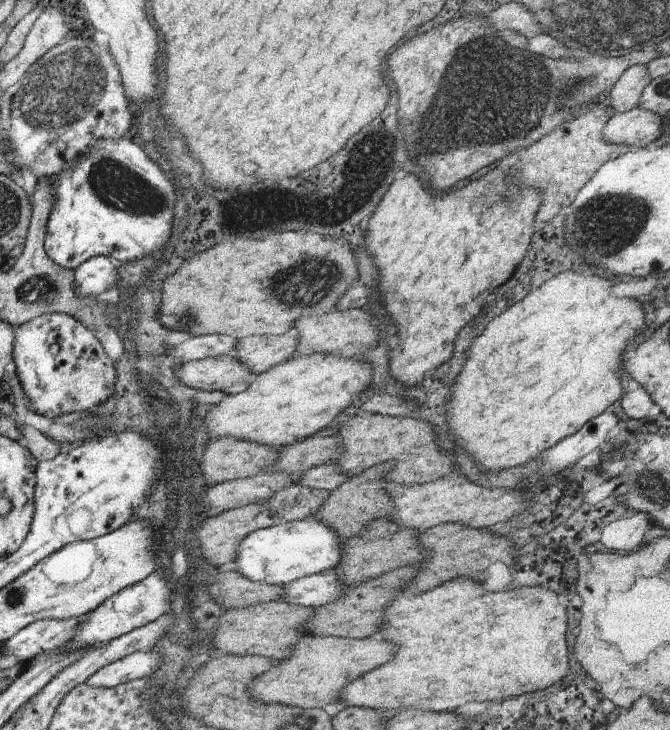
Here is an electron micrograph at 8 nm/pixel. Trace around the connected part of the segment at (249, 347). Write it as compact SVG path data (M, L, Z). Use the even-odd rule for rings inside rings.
M296 332L283 335L254 335L238 339L231 355L244 366L248 366L255 376L291 359L296 352L298 341L299 336Z

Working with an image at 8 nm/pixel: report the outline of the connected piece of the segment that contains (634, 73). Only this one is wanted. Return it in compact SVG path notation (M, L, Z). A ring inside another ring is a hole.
M636 64L622 72L610 91L610 104L616 113L624 113L639 106L643 91L651 81L646 65Z

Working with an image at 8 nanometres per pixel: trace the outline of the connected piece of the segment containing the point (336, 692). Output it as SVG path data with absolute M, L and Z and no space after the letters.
M306 634L304 638L300 638L299 642L296 642L292 656L280 660L268 672L254 678L254 682L250 686L250 692L252 698L256 698L258 702L264 702L264 704L279 703L280 706L298 708L301 711L306 708L322 709L323 706L328 706L328 704L340 702L340 694L343 693L344 686L356 681L359 677L363 677L370 670L375 670L378 666L383 666L386 662L391 661L392 654L396 654L396 646L392 642L380 640L379 637L368 637L361 640Z

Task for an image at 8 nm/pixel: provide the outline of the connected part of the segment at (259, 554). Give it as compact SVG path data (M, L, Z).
M313 517L259 529L240 542L235 559L237 571L260 584L289 584L303 577L337 569L343 561L344 540L327 523Z

